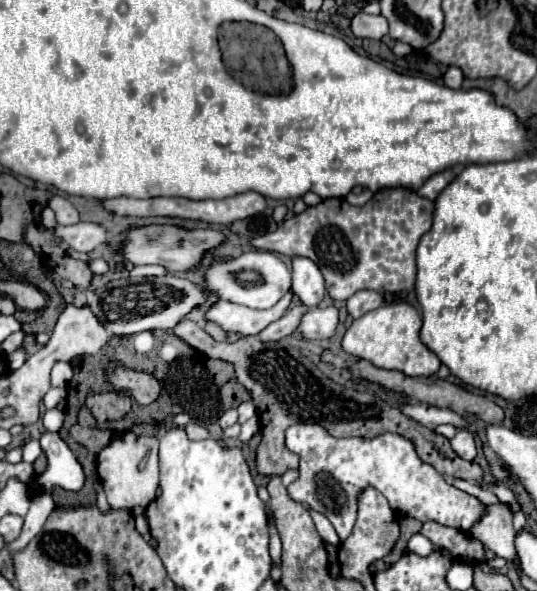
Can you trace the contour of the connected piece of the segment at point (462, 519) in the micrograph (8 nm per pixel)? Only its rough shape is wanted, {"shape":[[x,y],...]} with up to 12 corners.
{"shape":[[294,424],[290,498],[324,514],[340,542],[358,492],[398,516],[468,532],[486,506],[388,432],[332,438]]}

